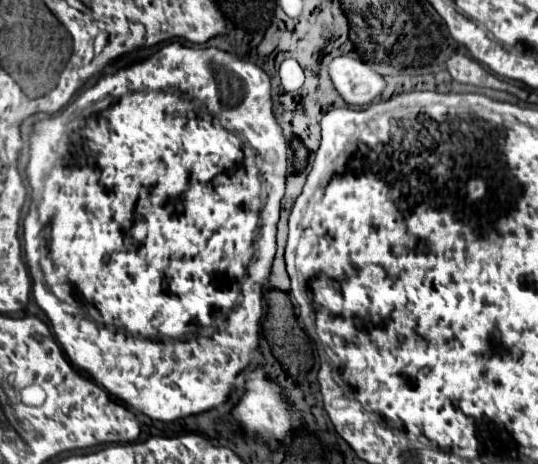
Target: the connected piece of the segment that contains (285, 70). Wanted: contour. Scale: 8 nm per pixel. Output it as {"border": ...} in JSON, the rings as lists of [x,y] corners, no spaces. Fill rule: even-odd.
{"border":[[[285,59],[281,63],[279,77],[281,77],[281,83],[283,83],[285,91],[297,91],[297,89],[301,89],[301,85],[305,81],[303,69],[301,69],[301,65],[295,59]]]}

